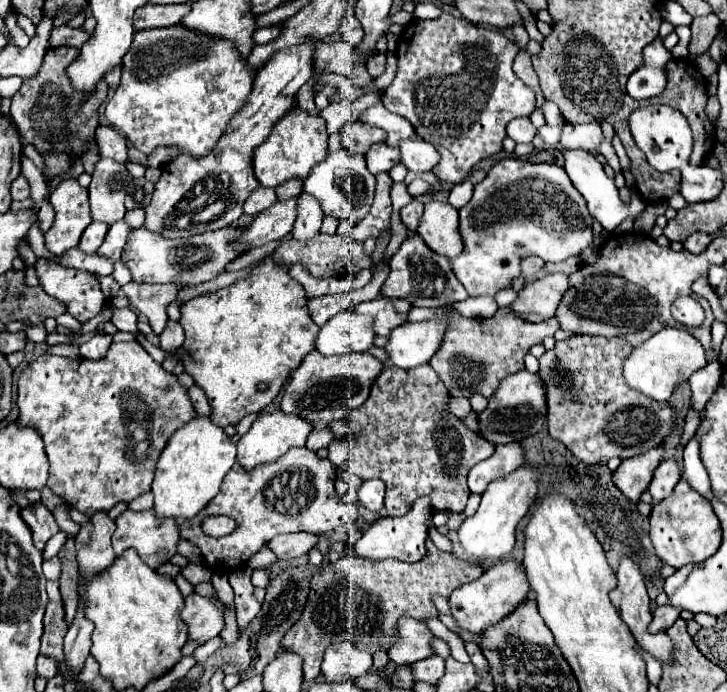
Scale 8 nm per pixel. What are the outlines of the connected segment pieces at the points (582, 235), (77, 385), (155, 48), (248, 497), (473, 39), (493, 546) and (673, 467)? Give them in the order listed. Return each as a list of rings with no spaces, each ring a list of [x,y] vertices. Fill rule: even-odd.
[[[504,158],[504,160],[500,160],[500,162],[496,162],[492,166],[492,170],[486,174],[486,178],[480,184],[476,184],[472,200],[464,208],[460,208],[460,234],[464,238],[464,250],[462,250],[462,254],[458,258],[452,260],[454,274],[458,276],[458,280],[462,282],[462,286],[466,288],[468,296],[494,296],[498,290],[510,288],[512,282],[522,276],[520,274],[520,262],[526,256],[538,256],[544,262],[564,262],[570,256],[580,256],[586,250],[586,246],[592,244],[592,238],[594,238],[592,236],[592,222],[594,222],[594,218],[590,216],[582,194],[572,186],[572,182],[570,182],[570,178],[568,178],[568,174],[566,174],[566,170],[562,166],[544,164],[544,162],[528,162],[528,160],[522,160],[522,158]]]
[[[138,340],[132,342],[118,342],[112,344],[108,354],[102,360],[86,360],[86,358],[60,358],[60,356],[50,356],[50,354],[42,354],[36,362],[28,364],[24,368],[24,372],[18,378],[18,424],[20,426],[32,426],[36,428],[36,432],[42,436],[44,446],[46,446],[46,454],[50,460],[50,478],[48,478],[48,486],[52,488],[54,494],[58,494],[68,506],[80,510],[82,514],[96,514],[96,512],[110,512],[118,502],[132,502],[134,498],[150,492],[150,484],[154,480],[154,470],[156,470],[156,462],[160,458],[160,452],[164,450],[164,446],[168,444],[168,440],[172,438],[172,434],[184,426],[190,418],[196,416],[196,410],[188,398],[188,390],[178,382],[178,376],[166,372],[142,346]]]
[[[184,24],[168,28],[138,30],[134,42],[122,60],[122,80],[112,100],[106,104],[106,118],[114,130],[128,138],[136,150],[150,156],[158,146],[178,148],[192,158],[208,156],[230,126],[230,120],[248,100],[252,92],[256,70],[240,56],[232,40],[216,38],[188,30]]]
[[[292,448],[280,460],[260,464],[250,472],[236,462],[224,476],[220,492],[208,504],[208,510],[204,510],[200,518],[180,524],[180,538],[196,544],[204,556],[206,566],[216,572],[244,564],[278,534],[308,532],[320,536],[340,526],[352,526],[358,518],[358,510],[356,504],[346,504],[342,498],[338,498],[334,490],[336,474],[338,470],[330,460],[320,460],[308,448]],[[220,514],[234,518],[238,522],[238,530],[230,536],[210,540],[210,536],[202,532],[202,520],[206,516]]]
[[[442,14],[436,20],[414,20],[400,34],[396,50],[398,72],[388,86],[382,104],[390,112],[406,118],[422,140],[436,146],[442,160],[434,168],[434,174],[442,182],[462,182],[480,160],[502,150],[502,140],[506,138],[506,126],[510,120],[534,112],[534,92],[512,72],[516,54],[518,46],[500,32],[474,26],[468,20],[450,14]]]
[[[520,466],[512,474],[504,478],[496,478],[488,484],[488,488],[482,494],[480,508],[474,516],[466,518],[458,530],[460,544],[464,548],[464,554],[468,560],[484,560],[484,558],[504,558],[514,548],[514,532],[518,522],[528,514],[528,508],[532,506],[536,492],[540,484],[540,474],[536,468]]]
[[[662,460],[660,462],[660,466],[654,470],[654,478],[652,478],[650,486],[648,486],[654,502],[660,502],[660,500],[664,500],[664,498],[668,498],[672,494],[674,486],[680,480],[680,474],[682,472],[680,472],[680,468],[678,468],[678,464],[674,460]]]

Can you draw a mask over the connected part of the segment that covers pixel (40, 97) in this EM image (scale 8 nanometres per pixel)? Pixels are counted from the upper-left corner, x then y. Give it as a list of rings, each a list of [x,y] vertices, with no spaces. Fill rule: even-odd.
[[[48,48],[40,74],[36,74],[36,78],[24,80],[22,88],[12,98],[10,116],[20,130],[22,142],[32,144],[40,154],[66,152],[82,156],[94,140],[94,130],[98,126],[98,108],[108,98],[110,88],[106,80],[100,80],[92,94],[82,96],[80,92],[76,92],[66,76],[66,68],[76,60],[76,56],[78,48]]]

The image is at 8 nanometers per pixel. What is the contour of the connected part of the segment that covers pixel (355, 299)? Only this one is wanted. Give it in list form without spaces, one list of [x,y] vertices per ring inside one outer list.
[[[382,258],[374,270],[371,281],[362,289],[341,294],[328,294],[328,296],[320,296],[320,298],[310,300],[308,302],[310,318],[318,326],[324,326],[332,316],[336,316],[336,314],[340,314],[340,312],[344,312],[344,310],[348,310],[360,302],[377,298],[389,273],[390,267]]]

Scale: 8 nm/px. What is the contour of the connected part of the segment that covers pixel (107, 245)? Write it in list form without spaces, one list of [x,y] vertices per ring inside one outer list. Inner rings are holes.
[[[118,220],[116,224],[112,224],[110,230],[108,230],[108,238],[104,240],[104,246],[100,246],[98,254],[108,256],[112,260],[118,260],[130,232],[132,232],[132,228],[126,224],[126,220]]]

